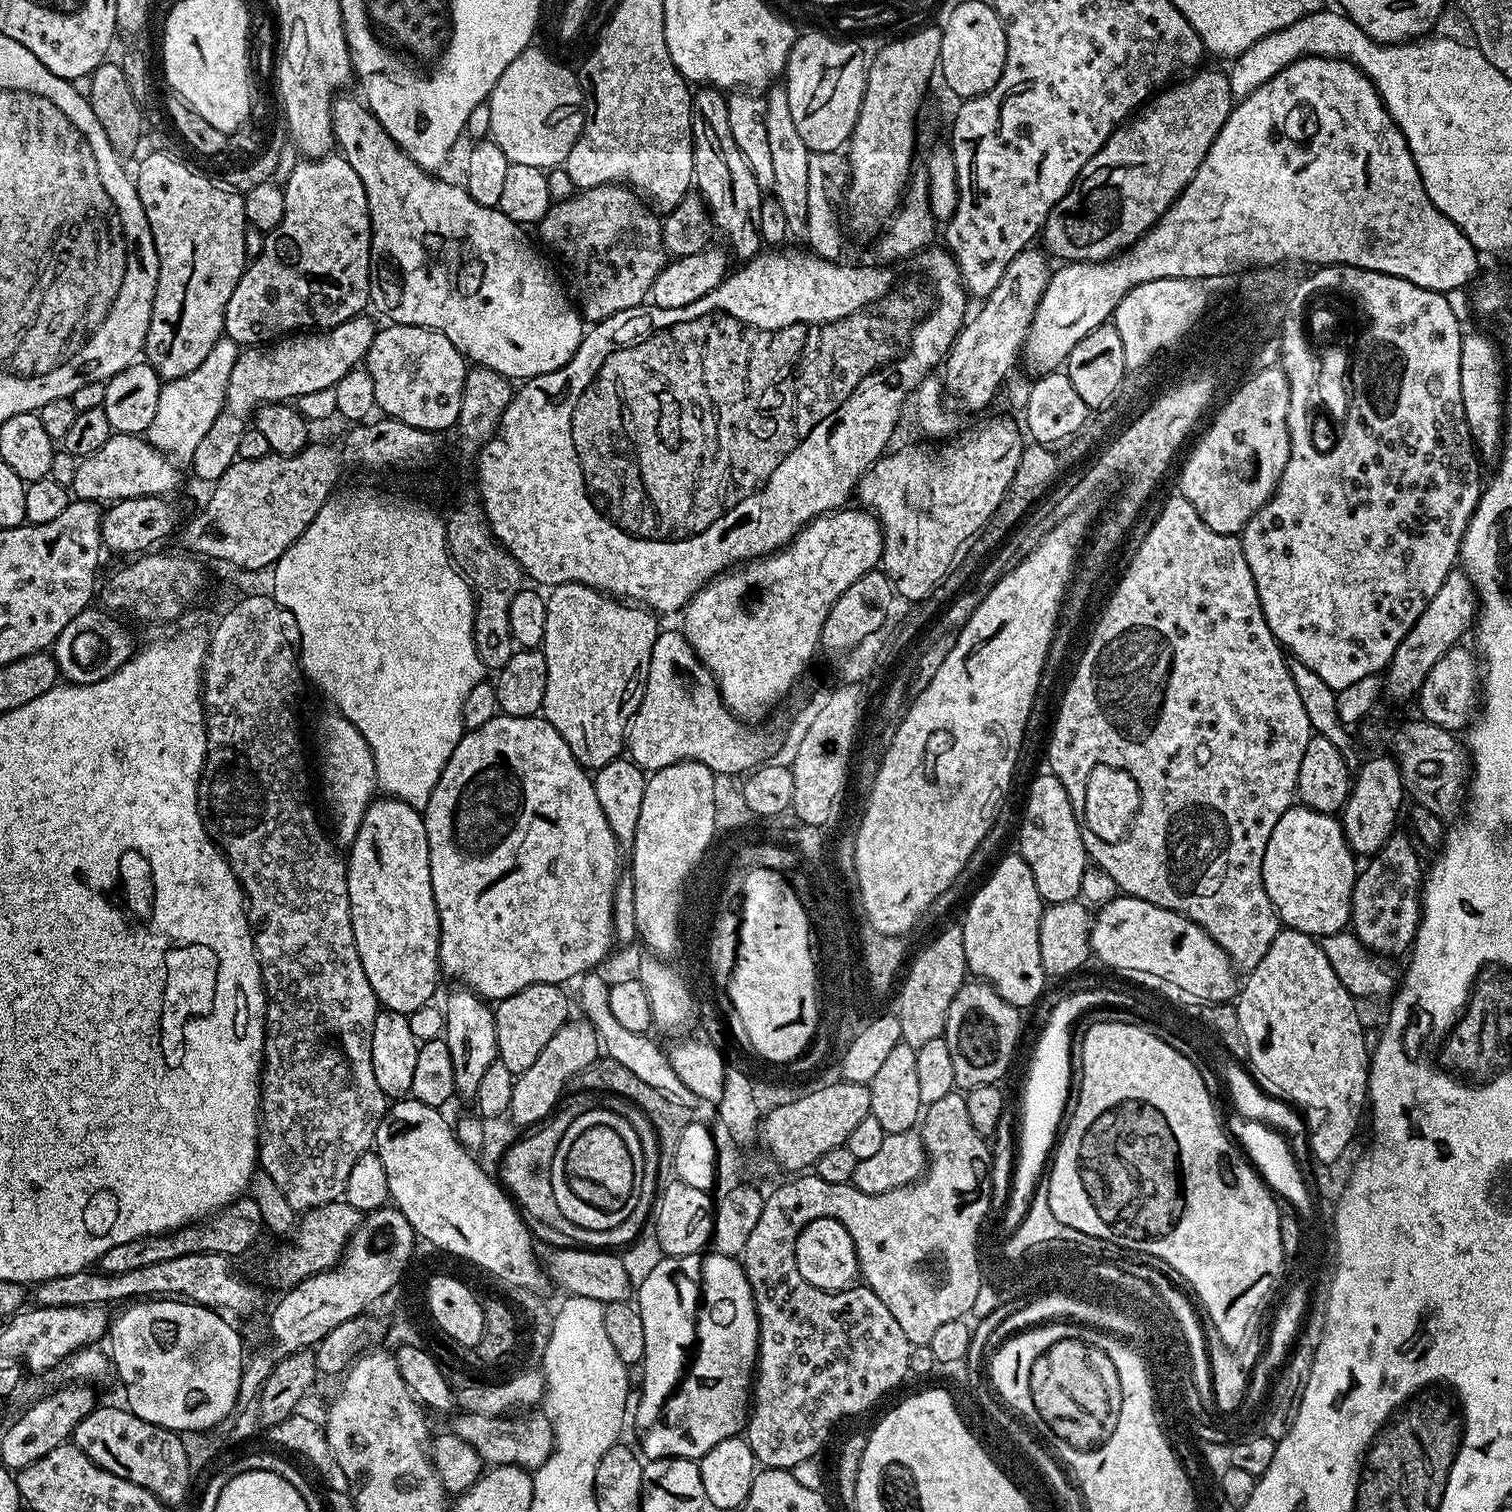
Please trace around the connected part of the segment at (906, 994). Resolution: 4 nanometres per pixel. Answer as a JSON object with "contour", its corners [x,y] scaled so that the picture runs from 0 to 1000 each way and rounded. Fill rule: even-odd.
{"contour":[[[637,613],[623,614],[605,632],[606,630],[597,644],[591,671],[594,673],[594,679],[597,679],[596,688],[606,694],[617,687],[624,685],[626,673],[628,671],[628,663],[631,663],[631,657],[634,657],[634,655],[639,650],[641,642]]]}

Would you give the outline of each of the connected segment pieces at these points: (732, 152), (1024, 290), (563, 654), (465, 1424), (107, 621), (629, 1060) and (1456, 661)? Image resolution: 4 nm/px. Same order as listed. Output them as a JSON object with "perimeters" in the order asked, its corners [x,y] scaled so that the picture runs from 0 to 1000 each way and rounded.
{"perimeters":[[[[463,57],[460,59],[458,64],[458,96],[459,97],[459,112],[460,113],[459,117],[460,124],[462,125],[463,129],[466,130],[466,133],[470,141],[472,149],[475,151],[478,155],[481,158],[481,163],[483,165],[483,169],[489,171],[489,173],[494,173],[503,166],[504,159],[503,158],[503,150],[501,149],[501,139],[503,138],[503,133],[504,132],[504,126],[501,123],[501,120],[499,118],[499,115],[496,112],[496,110],[493,110],[493,104],[491,104],[491,99],[488,99],[488,94],[485,94],[485,89],[483,89],[483,77],[480,73],[481,69],[481,63],[477,59],[470,58],[468,57]]],[[[677,164],[672,169],[671,173],[665,176],[663,187],[657,189],[655,195],[650,196],[649,201],[651,202],[646,205],[646,210],[644,212],[642,210],[635,218],[632,226],[624,239],[624,256],[626,259],[628,257],[635,264],[636,269],[643,272],[652,269],[658,263],[659,259],[661,257],[662,259],[663,255],[667,251],[667,245],[675,237],[677,224],[681,218],[684,205],[687,205],[687,200],[696,181],[696,178],[693,177],[694,170],[686,164]]],[[[368,386],[363,392],[365,392],[362,392],[360,400],[361,417],[360,417],[358,431],[361,435],[361,459],[360,460],[358,473],[364,478],[364,480],[366,480],[366,483],[369,483],[369,485],[372,485],[372,488],[374,488],[374,493],[377,493],[377,499],[380,499],[382,504],[388,509],[394,509],[411,502],[411,498],[413,497],[415,479],[425,464],[426,452],[430,443],[430,433],[433,430],[433,425],[435,420],[435,408],[425,401],[421,401],[418,398],[411,398],[403,392],[396,392],[394,389],[391,389],[387,386]]],[[[305,933],[304,937],[298,942],[306,954],[311,954],[313,959],[319,964],[321,969],[342,968],[344,971],[354,972],[364,964],[368,957],[365,942],[358,935],[337,935],[335,937],[322,937]]],[[[59,401],[56,402],[41,419],[36,427],[36,435],[39,446],[46,452],[62,452],[75,446],[81,439],[87,436],[87,421],[79,413],[77,408],[71,403]]],[[[392,642],[383,646],[384,654],[382,655],[381,659],[384,661],[384,668],[386,669],[386,674],[394,682],[399,698],[401,700],[409,702],[411,705],[414,705],[414,708],[417,708],[424,716],[433,718],[433,721],[436,721],[440,726],[443,726],[443,729],[448,729],[448,731],[454,731],[456,734],[460,733],[462,726],[456,721],[454,721],[454,718],[451,718],[451,713],[446,710],[440,695],[438,693],[437,694],[436,692],[431,688],[431,685],[414,681],[414,679],[411,679],[409,673],[406,673],[406,671],[403,669],[402,657],[403,651],[403,649],[399,649],[397,644],[396,642]]],[[[968,428],[956,430],[956,433],[948,438],[946,446],[943,446],[943,451],[940,451],[938,458],[940,476],[961,485],[965,485],[965,481],[970,482],[977,476],[980,466],[980,442],[977,432],[973,428]]]]}

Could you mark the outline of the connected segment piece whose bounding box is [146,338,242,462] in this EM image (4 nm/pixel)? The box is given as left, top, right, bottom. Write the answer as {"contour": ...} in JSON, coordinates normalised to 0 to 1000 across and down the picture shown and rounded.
{"contour":[[[146,224],[142,229],[142,231],[136,234],[134,242],[126,245],[126,247],[120,250],[110,252],[104,261],[104,274],[102,274],[102,279],[99,279],[97,286],[98,293],[101,294],[108,301],[114,302],[114,305],[126,305],[130,294],[132,294],[133,290],[138,286],[147,270],[150,251],[159,232],[159,228],[154,225]]]}

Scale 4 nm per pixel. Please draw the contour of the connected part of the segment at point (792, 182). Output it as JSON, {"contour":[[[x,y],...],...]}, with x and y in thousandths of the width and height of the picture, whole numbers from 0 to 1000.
{"contour":[[[514,54],[507,61],[507,89],[511,103],[512,123],[510,129],[520,141],[520,149],[522,157],[533,157],[533,138],[534,136],[534,124],[536,124],[536,110],[538,107],[538,101],[535,101],[533,94],[525,83],[525,77],[522,76],[522,65],[521,58]]]}

